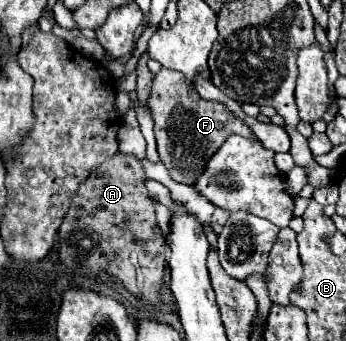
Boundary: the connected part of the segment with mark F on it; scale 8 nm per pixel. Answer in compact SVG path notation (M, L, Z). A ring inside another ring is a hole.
M162 67L160 73L156 73L148 107L154 119L160 161L170 171L170 177L182 185L196 185L200 173L204 173L208 157L212 157L212 153L216 153L216 149L220 149L220 145L230 135L256 139L256 135L248 131L248 125L244 125L244 121L238 121L224 103L202 99L194 91L194 87L184 81L184 75L180 71Z

